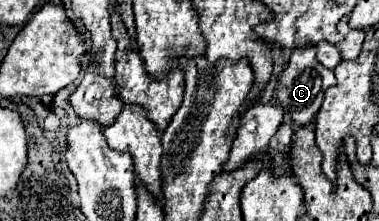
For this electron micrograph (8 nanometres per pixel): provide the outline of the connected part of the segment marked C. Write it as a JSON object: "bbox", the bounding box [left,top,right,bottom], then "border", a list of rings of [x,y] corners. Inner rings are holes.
{"bbox":[276,47,336,127],"border":[[[308,47],[308,49],[294,49],[292,51],[292,57],[280,77],[280,85],[276,89],[276,101],[278,105],[286,111],[286,117],[292,125],[296,127],[304,127],[304,125],[310,125],[316,117],[316,111],[320,109],[322,105],[322,99],[324,99],[324,91],[328,87],[336,85],[336,77],[334,77],[334,71],[322,67],[318,61],[316,61],[316,47]]]}

